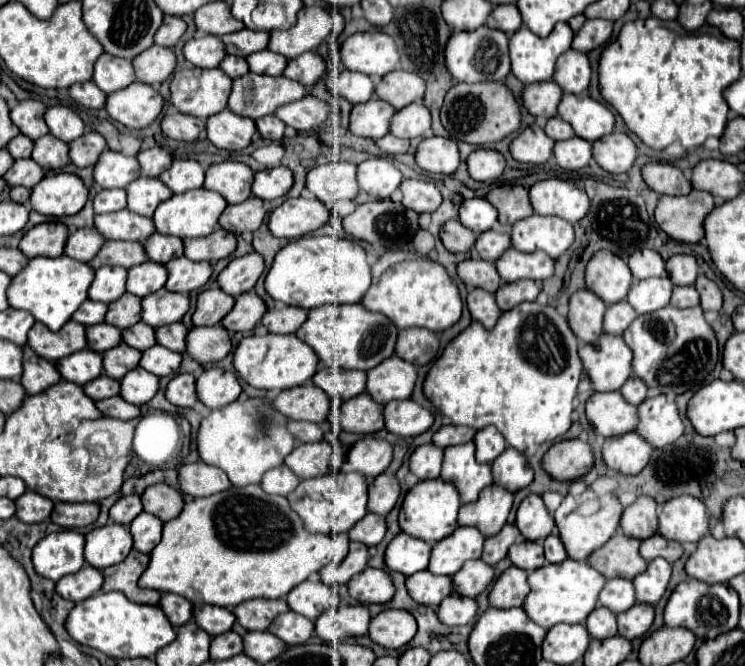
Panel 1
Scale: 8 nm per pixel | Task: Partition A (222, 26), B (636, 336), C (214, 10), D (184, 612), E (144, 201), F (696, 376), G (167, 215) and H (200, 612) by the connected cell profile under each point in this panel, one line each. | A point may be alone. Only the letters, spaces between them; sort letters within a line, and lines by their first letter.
A C
B F
D
E
G
H

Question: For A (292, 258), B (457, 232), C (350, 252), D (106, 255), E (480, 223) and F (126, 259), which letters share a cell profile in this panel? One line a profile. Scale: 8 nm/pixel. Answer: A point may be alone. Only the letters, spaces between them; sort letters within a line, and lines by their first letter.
A C
B
D F
E

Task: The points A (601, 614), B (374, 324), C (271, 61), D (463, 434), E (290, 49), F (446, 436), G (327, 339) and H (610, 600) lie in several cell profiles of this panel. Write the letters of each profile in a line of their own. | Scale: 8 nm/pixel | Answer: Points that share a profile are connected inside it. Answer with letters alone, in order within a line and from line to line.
A
B G
C
D F
E
H

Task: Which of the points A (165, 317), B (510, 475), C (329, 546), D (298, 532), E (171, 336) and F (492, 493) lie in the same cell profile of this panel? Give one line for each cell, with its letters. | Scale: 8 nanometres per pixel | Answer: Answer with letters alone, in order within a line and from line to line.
A
B
C D
E
F

